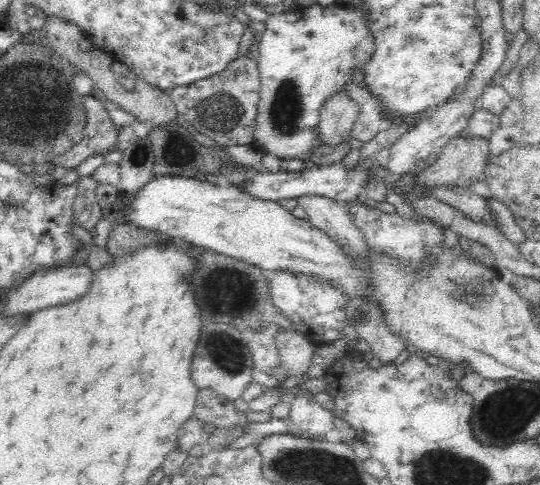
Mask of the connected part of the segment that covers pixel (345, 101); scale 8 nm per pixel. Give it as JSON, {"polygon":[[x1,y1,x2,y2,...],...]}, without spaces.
{"polygon":[[345,92,333,94,321,108,317,128,321,145,337,146,351,139,351,133,359,120,359,104]]}

